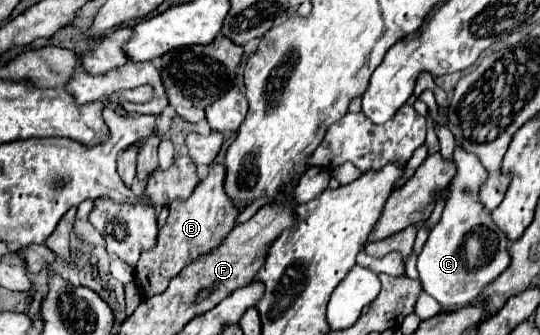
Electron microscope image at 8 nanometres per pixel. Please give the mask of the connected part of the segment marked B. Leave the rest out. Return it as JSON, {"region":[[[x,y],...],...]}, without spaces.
{"region":[[[212,162],[208,166],[208,176],[198,182],[194,192],[186,200],[176,198],[170,204],[168,222],[164,224],[164,228],[158,230],[156,246],[142,252],[136,264],[136,284],[146,298],[162,294],[168,288],[168,282],[176,274],[180,274],[180,270],[188,266],[188,262],[194,262],[200,254],[204,254],[204,250],[212,250],[212,246],[218,246],[234,228],[234,220],[240,210],[226,194],[224,178],[226,166],[222,162]]]}

